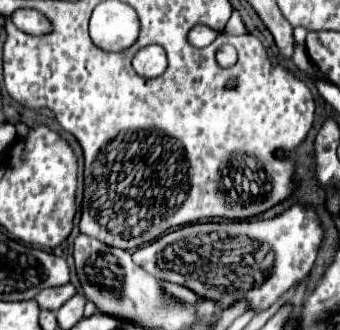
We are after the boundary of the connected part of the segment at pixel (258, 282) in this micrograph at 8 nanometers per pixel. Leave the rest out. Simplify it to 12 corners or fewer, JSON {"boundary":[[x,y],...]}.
{"boundary":[[296,203],[196,223],[136,249],[158,281],[260,313],[310,273],[322,235]]}

